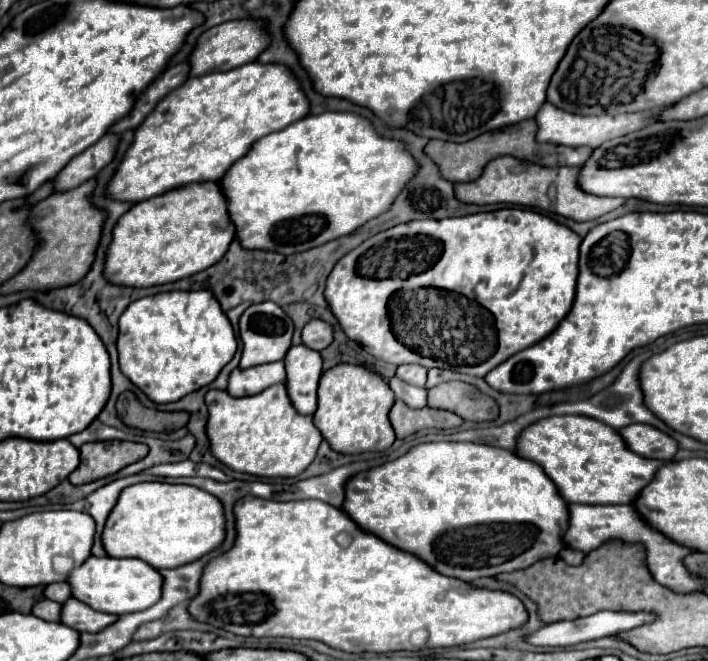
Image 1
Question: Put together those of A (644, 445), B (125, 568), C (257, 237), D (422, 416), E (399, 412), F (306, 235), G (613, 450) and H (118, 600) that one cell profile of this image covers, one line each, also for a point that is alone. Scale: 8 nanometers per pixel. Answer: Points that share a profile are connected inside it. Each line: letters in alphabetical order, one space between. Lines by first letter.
A
B H
C F
D E
G

